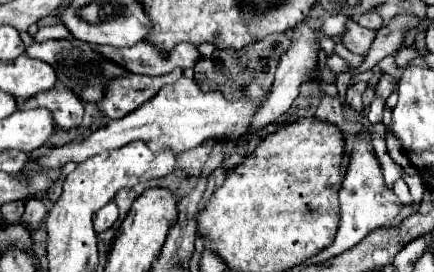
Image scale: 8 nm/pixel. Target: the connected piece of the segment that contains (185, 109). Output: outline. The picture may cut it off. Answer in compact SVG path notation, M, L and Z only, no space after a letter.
M180 77L176 83L166 85L162 91L158 91L158 95L152 101L146 101L146 105L138 107L136 111L128 113L126 117L122 117L118 121L108 121L102 129L94 131L92 135L84 137L82 141L70 141L62 147L52 147L50 153L36 157L36 163L48 171L60 169L68 161L82 163L82 161L90 159L92 155L98 155L100 151L118 149L122 145L128 145L130 141L144 141L154 151L170 149L174 153L182 153L182 151L198 147L206 139L216 139L222 135L242 137L248 131L250 119L254 117L256 111L258 111L258 105L252 105L248 99L228 101L228 99L224 99L222 93L216 93L216 91L202 93L192 79Z

